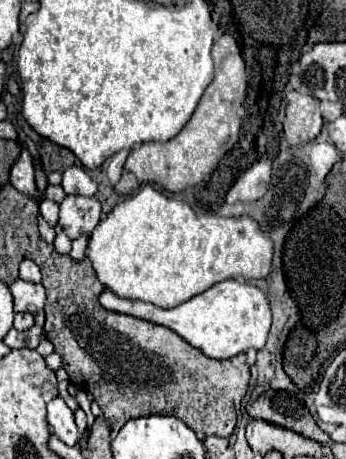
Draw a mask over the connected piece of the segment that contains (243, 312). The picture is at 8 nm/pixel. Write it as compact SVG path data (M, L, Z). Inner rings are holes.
M236 279L220 281L212 285L210 289L190 297L188 301L172 309L160 309L152 303L122 299L114 295L110 289L104 289L98 301L106 311L132 315L132 317L138 317L156 325L164 325L176 331L192 347L196 347L198 351L202 351L206 357L212 357L212 359L230 359L238 353L246 353L248 349L262 349L270 331L270 321L272 321L266 295L256 285L238 283Z

